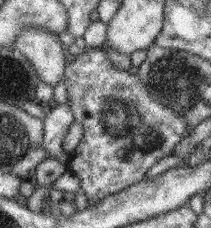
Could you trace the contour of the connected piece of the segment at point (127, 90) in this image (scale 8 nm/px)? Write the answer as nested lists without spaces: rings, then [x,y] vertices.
[[[85,47],[82,53],[67,58],[62,78],[66,101],[72,111],[74,123],[82,125],[83,134],[80,143],[70,154],[66,172],[80,180],[80,192],[88,199],[88,207],[92,207],[106,196],[144,180],[145,173],[158,160],[172,154],[176,144],[189,134],[189,130],[184,117],[150,96],[146,84],[140,82],[137,74],[132,75],[126,70],[114,68],[105,48]]]

